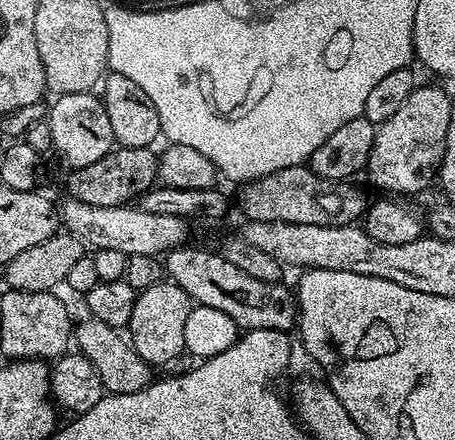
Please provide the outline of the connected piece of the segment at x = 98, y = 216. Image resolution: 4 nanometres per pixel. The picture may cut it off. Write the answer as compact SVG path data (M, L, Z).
M66 198L60 204L60 224L71 236L80 238L83 245L90 250L120 250L120 254L132 257L136 254L148 254L161 257L171 248L181 248L187 243L191 225L178 216L168 214L148 214L137 206L88 206Z

